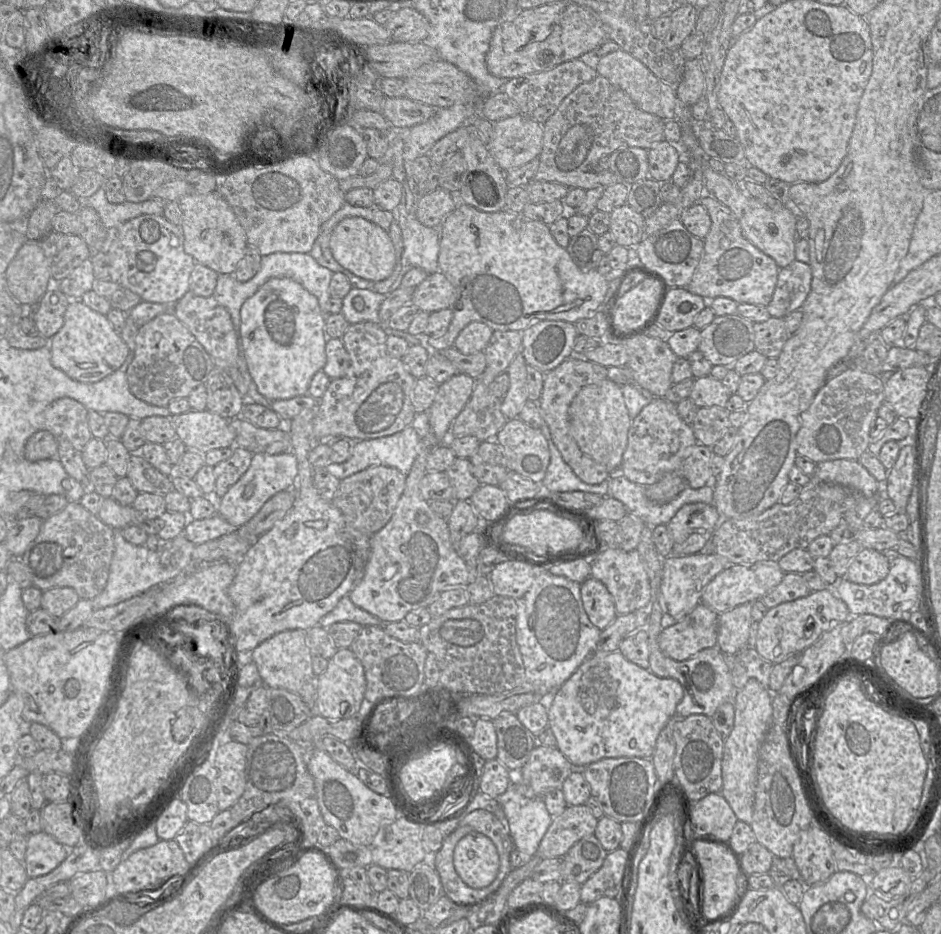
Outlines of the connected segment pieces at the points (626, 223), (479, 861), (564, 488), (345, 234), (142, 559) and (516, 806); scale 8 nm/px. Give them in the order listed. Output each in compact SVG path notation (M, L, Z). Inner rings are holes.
M628 204L619 206L610 213L609 232L616 244L637 247L644 239L645 218Z
M477 831L467 834L457 843L453 863L461 880L473 889L489 886L497 877L500 868L495 844Z
M545 421L542 423L540 430L547 440L550 450L550 463L542 480L543 485L552 492L584 491L607 497L608 481L605 480L600 484L583 482L563 460L561 453L553 443L550 430Z
M347 217L333 229L330 249L334 259L354 275L379 282L388 278L396 264L396 252L388 231L361 217Z
M114 530L114 553L109 576L105 588L92 599L94 610L116 605L148 591L154 586L181 577L183 571L192 563L194 548L195 544L181 533L174 539L165 540L156 551L151 551L145 545L138 546L127 542L122 536L121 530Z
M511 783L497 800L508 820L514 846L521 853L522 864L525 864L536 855L553 817L542 796L535 796L519 784Z

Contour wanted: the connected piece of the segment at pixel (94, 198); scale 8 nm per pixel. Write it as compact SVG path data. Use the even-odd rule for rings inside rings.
M103 185L83 202L96 210L106 229L115 230L124 222L143 214L162 215L166 203L170 201L150 198L137 203L127 200L119 204L111 203L106 197Z

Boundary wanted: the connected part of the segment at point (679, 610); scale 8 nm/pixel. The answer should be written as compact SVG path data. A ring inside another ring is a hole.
M710 550L686 556L668 556L664 559L661 593L665 602L666 612L677 621L689 614L701 600L704 588L728 564Z

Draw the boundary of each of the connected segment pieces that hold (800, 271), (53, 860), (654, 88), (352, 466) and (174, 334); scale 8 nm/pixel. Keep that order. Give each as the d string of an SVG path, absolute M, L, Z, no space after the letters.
M794 260L779 269L776 287L767 310L771 317L784 318L800 309L812 283L812 270L808 263Z
M44 831L29 834L24 867L28 878L46 875L69 855L69 848Z
M620 49L603 56L597 66L598 75L608 79L625 92L642 111L654 114L664 121L673 120L676 115L676 90L655 76L641 61Z
M410 425L390 436L363 441L351 441L349 458L343 463L330 462L325 468L339 480L343 480L371 466L393 467L401 471L404 475L407 475L416 459L418 445L421 440L416 430Z
M171 307L171 310L167 310L165 313L162 313L156 316L154 319L152 319L148 323L140 326L138 333L136 335L136 338L135 338L135 342L136 342L136 347L134 350L134 358L126 371L128 386L131 393L136 398L154 406L167 407L169 402L174 399L187 398L195 388L197 388L199 385L206 383L210 372L215 367L215 364L212 358L210 357L210 355L206 352L204 347L197 341L194 335L188 330L188 328L175 316L175 314L172 312L172 307Z

